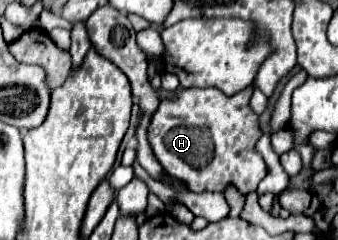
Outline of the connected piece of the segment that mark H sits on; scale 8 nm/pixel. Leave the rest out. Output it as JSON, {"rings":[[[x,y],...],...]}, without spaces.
{"rings":[[[250,87],[242,89],[240,93],[228,97],[218,89],[182,89],[180,97],[176,99],[162,99],[158,111],[154,113],[150,127],[148,127],[148,141],[156,159],[160,161],[162,169],[172,177],[180,179],[180,183],[194,193],[202,191],[216,191],[224,193],[228,185],[234,185],[244,197],[254,193],[258,183],[266,175],[266,163],[262,155],[254,149],[258,139],[262,137],[262,129],[258,123],[258,115],[250,107]]]}

